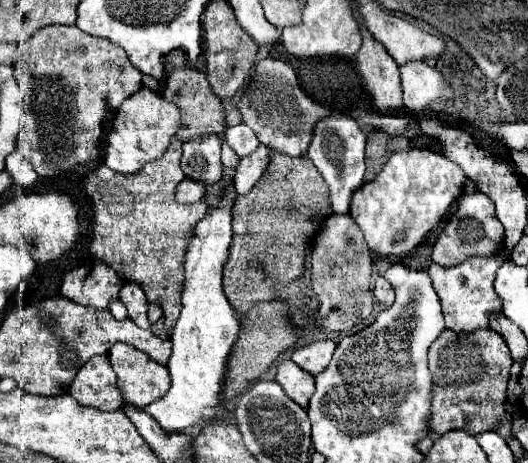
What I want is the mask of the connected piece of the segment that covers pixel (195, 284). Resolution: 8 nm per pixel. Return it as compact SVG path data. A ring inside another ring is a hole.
M263 144L253 154L241 158L239 166L235 168L237 172L235 186L233 178L225 180L225 186L221 190L221 204L209 210L207 216L193 226L191 236L187 240L187 252L183 260L185 274L181 290L183 308L175 322L175 330L171 334L173 354L167 362L173 382L163 398L143 408L167 432L183 432L187 426L199 422L211 422L213 418L225 420L227 408L219 396L223 390L223 378L227 374L227 354L231 354L231 346L235 344L239 330L239 320L235 316L235 310L221 288L221 272L231 244L231 208L237 200L237 194L241 196L247 194L255 186L255 182L263 176L267 162L269 162L269 148Z

